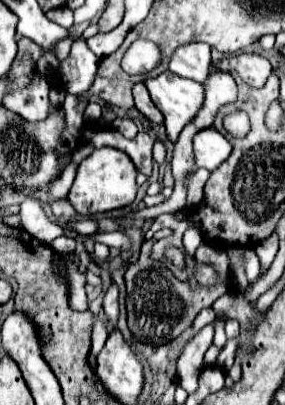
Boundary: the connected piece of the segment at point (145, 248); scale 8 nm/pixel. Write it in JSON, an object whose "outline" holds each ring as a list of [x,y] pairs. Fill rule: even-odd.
{"outline":[[[161,230],[153,236],[151,242],[143,242],[141,246],[141,254],[137,258],[137,262],[129,264],[127,272],[125,272],[125,284],[127,284],[127,314],[129,314],[129,328],[135,336],[135,340],[151,344],[151,346],[161,346],[171,342],[173,338],[177,338],[185,328],[191,326],[193,318],[203,310],[209,308],[219,296],[223,296],[229,288],[225,288],[225,284],[217,284],[215,290],[197,286],[195,290],[185,284],[179,282],[167,268],[163,262],[151,260],[149,252],[151,246],[157,238],[169,236],[171,230]]]}

